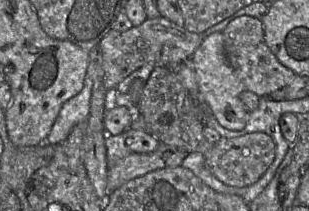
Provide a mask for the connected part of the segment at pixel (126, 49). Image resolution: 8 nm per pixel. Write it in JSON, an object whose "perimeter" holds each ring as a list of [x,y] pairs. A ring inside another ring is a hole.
{"perimeter":[[[163,16],[146,18],[142,24],[132,26],[126,31],[112,29],[97,46],[102,57],[104,87],[106,90],[115,88],[124,78],[147,63],[159,64],[160,53],[164,45],[173,45],[182,49],[188,60],[201,45],[203,39],[203,34],[190,32]]]}

